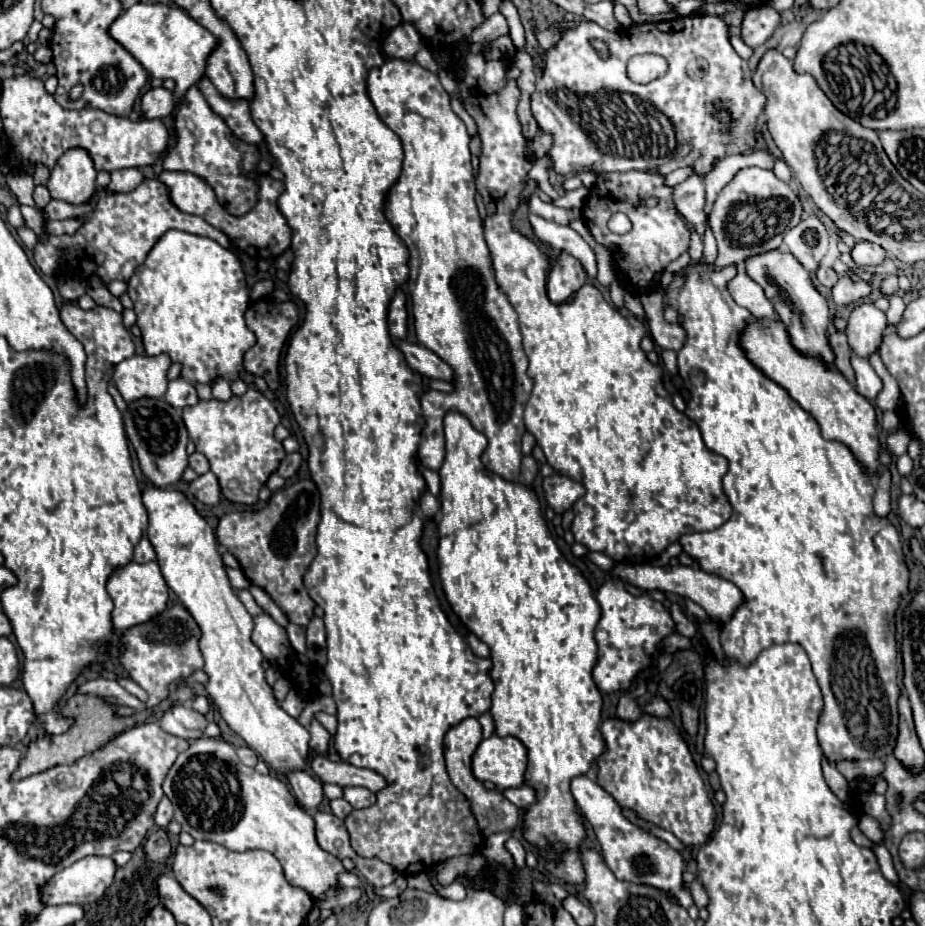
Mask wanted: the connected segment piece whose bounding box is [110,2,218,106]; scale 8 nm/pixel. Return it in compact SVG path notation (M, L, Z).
M134 4L124 10L120 18L110 26L110 34L118 40L154 78L172 78L176 82L174 88L174 104L180 104L182 94L196 84L206 70L206 60L218 46L218 38L190 18L182 8L172 8L166 4Z

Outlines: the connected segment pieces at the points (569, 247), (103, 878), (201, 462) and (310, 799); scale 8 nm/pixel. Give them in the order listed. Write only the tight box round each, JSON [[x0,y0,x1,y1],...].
[[530,214,596,280],[46,856,116,904],[190,452,210,474],[288,772,324,812]]

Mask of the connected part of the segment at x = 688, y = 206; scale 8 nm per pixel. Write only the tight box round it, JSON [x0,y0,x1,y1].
[672,176,704,234]

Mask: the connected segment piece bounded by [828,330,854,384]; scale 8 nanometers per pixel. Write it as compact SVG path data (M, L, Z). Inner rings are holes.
M836 330L836 332L832 332L830 336L830 346L834 348L834 354L836 354L836 368L838 368L838 372L850 382L850 384L854 384L854 370L852 370L852 366L850 366L850 346L848 346L848 340L846 340L846 334L844 332L840 332L840 330Z

